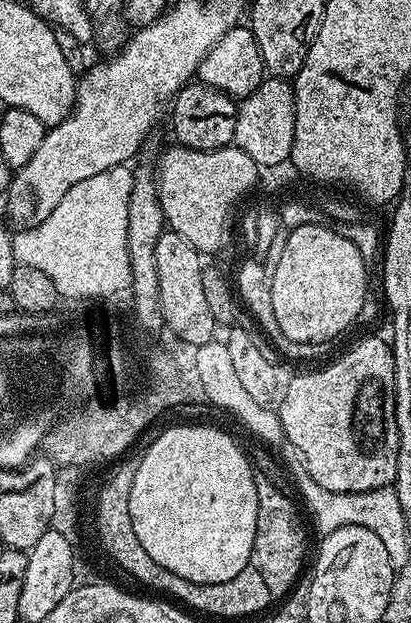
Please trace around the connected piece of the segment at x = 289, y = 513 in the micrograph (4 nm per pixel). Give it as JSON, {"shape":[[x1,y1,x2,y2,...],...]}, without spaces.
{"shape":[[257,470,254,471,253,477,257,491,257,521,251,564,259,570,259,574,263,574,263,582,267,582,267,590,271,590,273,597,284,598,303,576,301,567,305,564,305,547,309,544,308,538,305,537,307,520,298,501,293,501,283,489,277,488,276,482,267,473]]}

